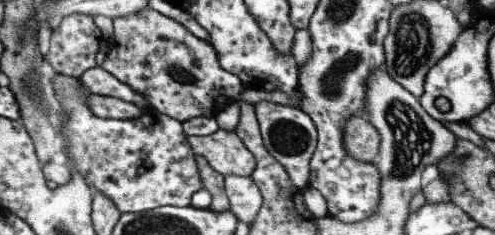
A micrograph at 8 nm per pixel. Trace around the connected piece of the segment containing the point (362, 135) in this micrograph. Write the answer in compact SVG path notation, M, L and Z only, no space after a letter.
M352 116L344 125L344 148L346 152L361 161L373 162L378 155L380 137L376 129L361 117Z

